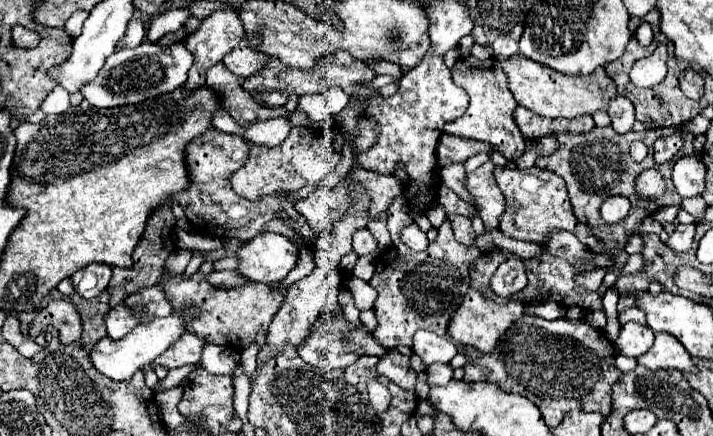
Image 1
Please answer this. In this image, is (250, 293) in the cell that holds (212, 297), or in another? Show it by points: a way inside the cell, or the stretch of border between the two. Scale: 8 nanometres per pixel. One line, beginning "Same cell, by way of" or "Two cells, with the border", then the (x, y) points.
Same cell, by way of (213, 301)

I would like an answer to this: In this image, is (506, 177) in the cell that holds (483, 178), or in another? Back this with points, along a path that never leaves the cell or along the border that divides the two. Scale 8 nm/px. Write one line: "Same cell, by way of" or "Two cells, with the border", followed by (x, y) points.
Two cells, with the border (496, 167), (494, 175), (507, 203), (507, 211), (500, 215), (500, 230)

